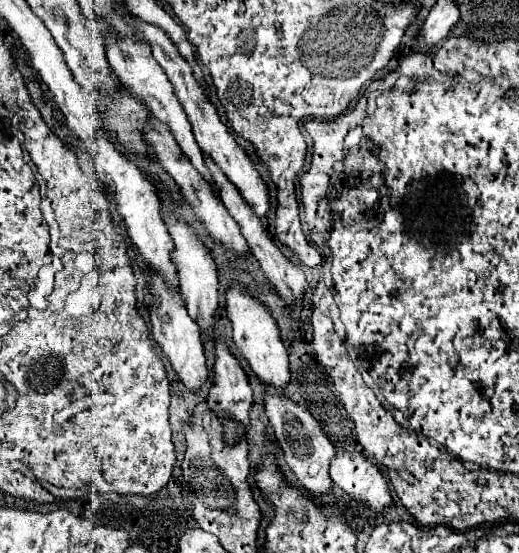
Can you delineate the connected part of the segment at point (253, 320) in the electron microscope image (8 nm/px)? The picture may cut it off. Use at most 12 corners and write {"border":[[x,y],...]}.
{"border":[[227,289],[233,343],[263,385],[291,383],[287,349],[265,307]]}

